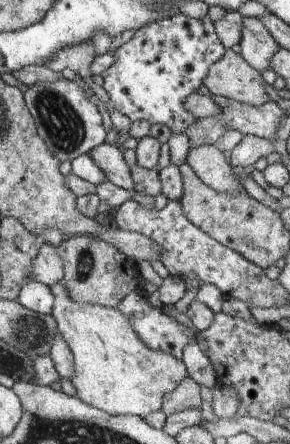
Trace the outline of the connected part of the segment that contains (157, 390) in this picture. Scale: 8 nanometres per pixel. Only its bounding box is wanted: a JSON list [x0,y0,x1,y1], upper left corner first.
[50,282,186,419]

